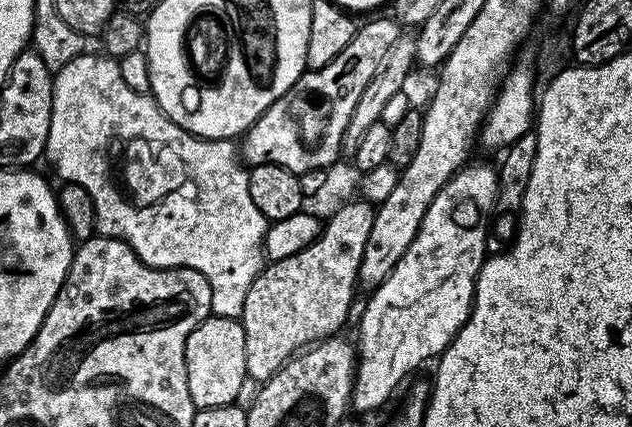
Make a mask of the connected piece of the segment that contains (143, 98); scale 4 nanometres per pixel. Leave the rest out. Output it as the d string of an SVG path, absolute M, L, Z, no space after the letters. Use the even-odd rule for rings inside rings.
M83 53L80 57L68 61L68 65L64 65L64 69L54 75L52 117L45 158L50 158L59 180L84 185L84 189L88 189L88 197L92 197L92 205L96 205L96 231L99 236L122 239L138 254L140 261L144 261L149 267L187 267L200 273L209 281L212 289L211 312L220 317L241 320L244 297L248 297L252 281L256 281L264 266L263 243L268 221L264 213L260 213L260 209L256 209L256 204L252 202L252 192L248 189L250 173L240 162L239 148L229 139L201 139L189 135L158 108L158 102L153 97L136 93L136 89L128 89L124 77L120 77L117 58L105 53L90 54ZM122 123L124 133L168 135L170 139L164 139L166 145L172 145L182 139L188 185L184 191L178 193L178 203L172 201L172 205L154 223L150 221L150 209L144 211L140 217L130 207L120 205L120 199L112 187L104 187L104 179L120 177L118 173L102 173L100 167L108 163L108 141L112 141L112 135L116 131L122 131Z

